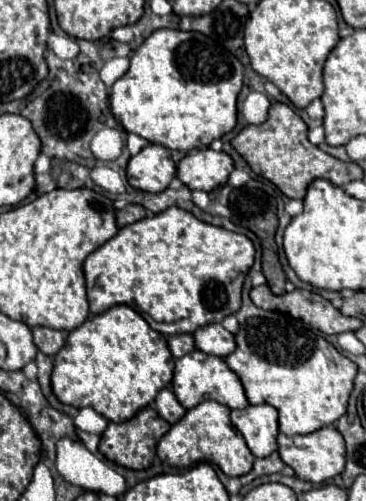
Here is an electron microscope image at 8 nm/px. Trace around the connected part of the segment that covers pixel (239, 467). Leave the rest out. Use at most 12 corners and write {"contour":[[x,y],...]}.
{"contour":[[202,401],[158,441],[170,467],[206,461],[228,477],[254,455],[230,409]]}

